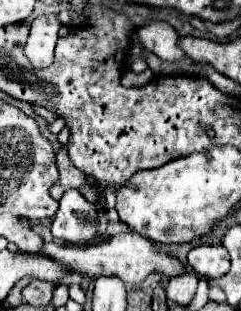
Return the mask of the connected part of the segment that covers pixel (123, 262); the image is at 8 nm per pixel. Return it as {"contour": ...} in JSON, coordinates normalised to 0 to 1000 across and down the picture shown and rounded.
{"contour":[[[519,740],[485,759],[469,759],[444,778],[411,778],[386,791],[245,791],[220,778],[187,778],[170,817],[245,836],[253,849],[303,862],[328,881],[361,881],[361,887],[411,887],[411,881],[469,881],[494,887],[502,900],[519,900],[527,913],[577,920],[618,881],[660,875],[676,887],[743,887],[776,875],[776,855],[734,830],[710,823],[701,810],[685,810],[676,797],[651,797],[643,778],[618,778],[618,765],[577,765],[577,752],[560,740]]]}

